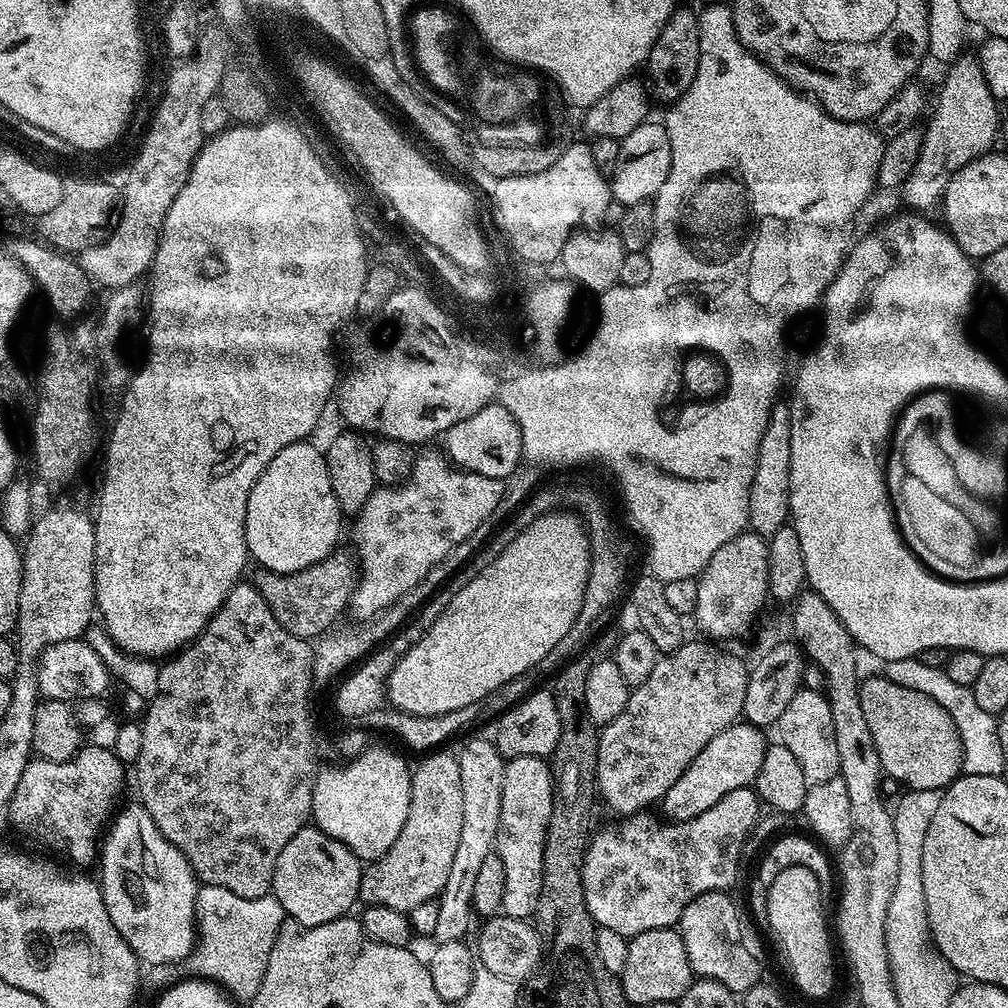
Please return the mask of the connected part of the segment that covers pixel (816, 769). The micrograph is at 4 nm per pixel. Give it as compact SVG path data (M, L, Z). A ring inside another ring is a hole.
M801 687L799 692L790 698L790 706L782 710L776 720L774 731L778 735L778 743L786 746L794 759L802 765L802 775L809 786L830 782L830 778L840 775L838 762L838 742L834 739L834 718L830 714L828 697L823 691L815 688Z

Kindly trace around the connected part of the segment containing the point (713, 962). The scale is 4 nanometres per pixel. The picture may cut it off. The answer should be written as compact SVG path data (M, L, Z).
M727 891L698 894L698 898L682 910L678 931L682 946L686 946L686 958L690 958L690 966L697 977L717 980L731 992L743 994L761 983L760 960L744 937L740 912L728 895Z

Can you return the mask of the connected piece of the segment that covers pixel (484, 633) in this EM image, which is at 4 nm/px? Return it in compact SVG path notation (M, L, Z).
M552 510L547 515L537 515L532 523L526 525L509 542L506 550L498 553L493 560L487 561L483 565L485 568L480 573L477 571L473 574L470 582L466 582L466 586L462 586L462 590L458 590L458 594L454 594L450 606L446 606L446 610L438 618L438 622L434 622L434 626L426 629L422 639L416 641L413 648L397 660L389 680L387 694L391 707L401 708L404 712L416 713L419 716L437 716L438 714L450 714L450 710L462 710L462 706L470 706L474 702L486 698L486 694L498 690L498 686L518 678L523 672L533 671L542 662L542 658L546 658L546 654L550 654L550 650L554 650L558 646L558 642L562 642L566 630L570 630L578 618L584 601L584 591L588 585L588 577L592 575L592 552L585 522L579 515L571 516L570 513L562 511Z

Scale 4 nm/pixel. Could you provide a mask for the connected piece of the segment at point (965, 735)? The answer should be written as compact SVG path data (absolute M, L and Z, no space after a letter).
M915 656L883 661L882 668L884 668L882 675L885 680L901 684L910 690L918 690L922 694L934 698L934 702L938 702L938 706L942 706L942 710L946 710L946 714L950 714L950 718L960 735L962 750L964 751L963 775L1005 775L1006 762L1002 758L1002 746L996 729L997 717L991 716L986 710L982 710L982 706L978 706L978 702L974 702L974 694L971 688L958 686L944 673L942 668L922 666L922 662Z

